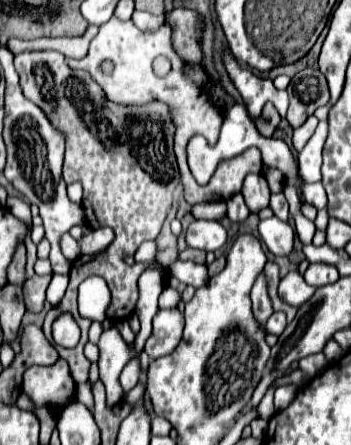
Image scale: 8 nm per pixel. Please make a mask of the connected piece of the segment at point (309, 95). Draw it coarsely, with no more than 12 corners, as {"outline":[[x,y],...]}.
{"outline":[[303,68],[287,88],[289,124],[301,126],[329,104],[319,68]]}

